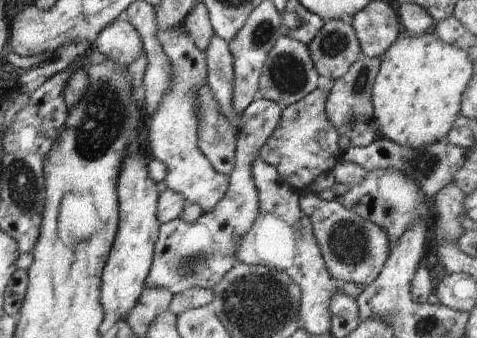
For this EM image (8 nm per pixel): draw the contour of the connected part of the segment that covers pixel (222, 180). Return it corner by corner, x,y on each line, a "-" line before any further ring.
181,27
158,30
155,34
168,60
173,64
173,81
160,101
158,110
148,118
149,146
152,154
167,166
165,183
168,189
181,194
187,203
210,212
225,196
229,177
220,174
198,148
195,92
207,83
206,55

